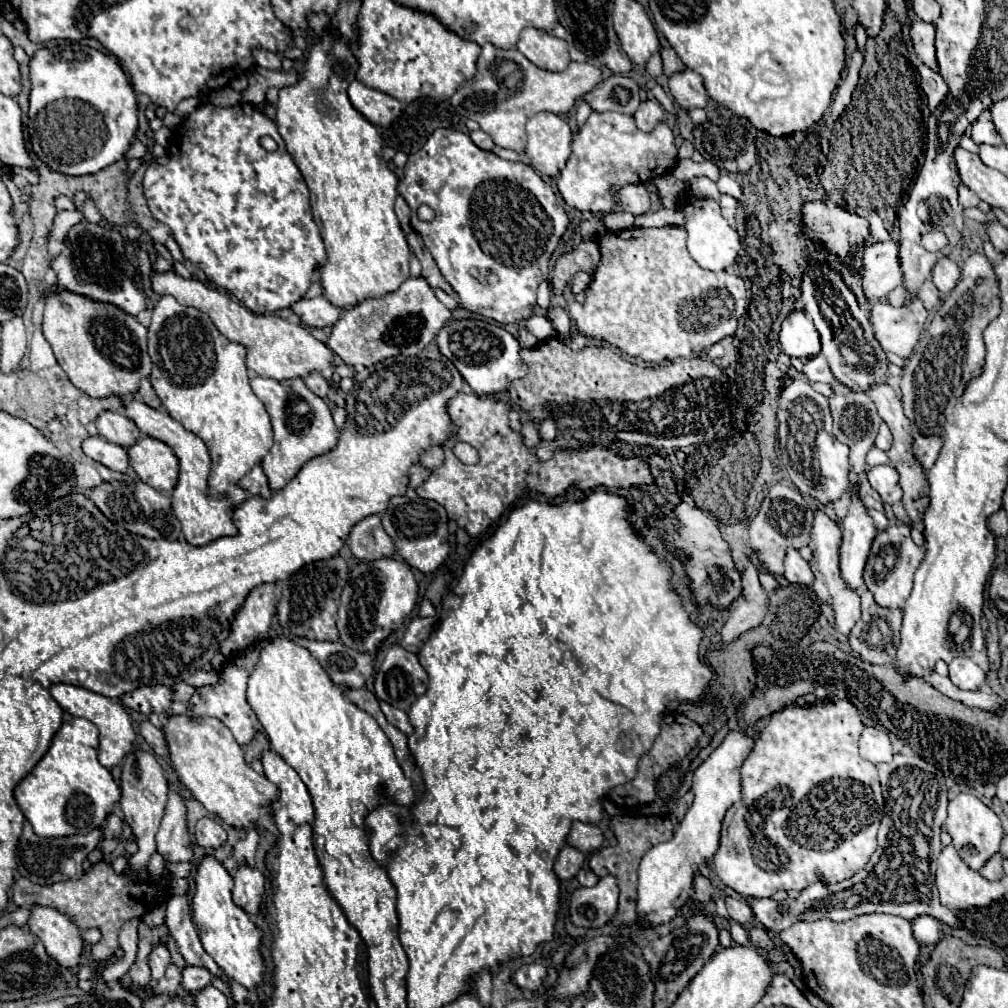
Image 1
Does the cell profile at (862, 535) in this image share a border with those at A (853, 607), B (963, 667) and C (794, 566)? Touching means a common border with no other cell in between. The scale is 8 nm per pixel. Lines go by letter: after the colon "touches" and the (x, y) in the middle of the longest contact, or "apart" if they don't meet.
A: touches (838, 562)
B: apart
C: apart

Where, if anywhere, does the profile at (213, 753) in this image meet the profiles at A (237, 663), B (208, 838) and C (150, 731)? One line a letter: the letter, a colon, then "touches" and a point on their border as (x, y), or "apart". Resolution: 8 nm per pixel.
A: touches (221, 722)
B: touches (219, 820)
C: touches (165, 742)

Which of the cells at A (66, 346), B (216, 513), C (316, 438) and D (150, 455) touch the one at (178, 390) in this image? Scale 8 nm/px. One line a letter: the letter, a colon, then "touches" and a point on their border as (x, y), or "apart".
A: touches (148, 354)
B: touches (208, 453)
C: touches (267, 414)
D: apart

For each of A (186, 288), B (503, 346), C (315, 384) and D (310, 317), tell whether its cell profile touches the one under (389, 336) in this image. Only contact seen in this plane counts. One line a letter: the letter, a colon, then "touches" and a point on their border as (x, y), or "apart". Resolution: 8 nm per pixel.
A: touches (331, 350)
B: touches (439, 330)
C: apart
D: touches (338, 320)

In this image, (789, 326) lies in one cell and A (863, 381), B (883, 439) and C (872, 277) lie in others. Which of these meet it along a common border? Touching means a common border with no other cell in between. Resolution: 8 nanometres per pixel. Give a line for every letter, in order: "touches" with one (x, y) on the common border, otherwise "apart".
A: touches (814, 325)
B: apart
C: apart

